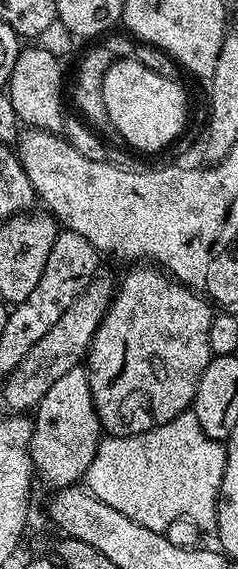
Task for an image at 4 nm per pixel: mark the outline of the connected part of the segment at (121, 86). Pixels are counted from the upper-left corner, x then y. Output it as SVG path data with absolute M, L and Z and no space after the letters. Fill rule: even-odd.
M119 57L104 72L104 108L110 117L111 127L134 150L143 150L146 154L154 154L165 146L170 146L182 134L186 126L186 94L178 82L157 74L150 66L145 66L138 58Z

